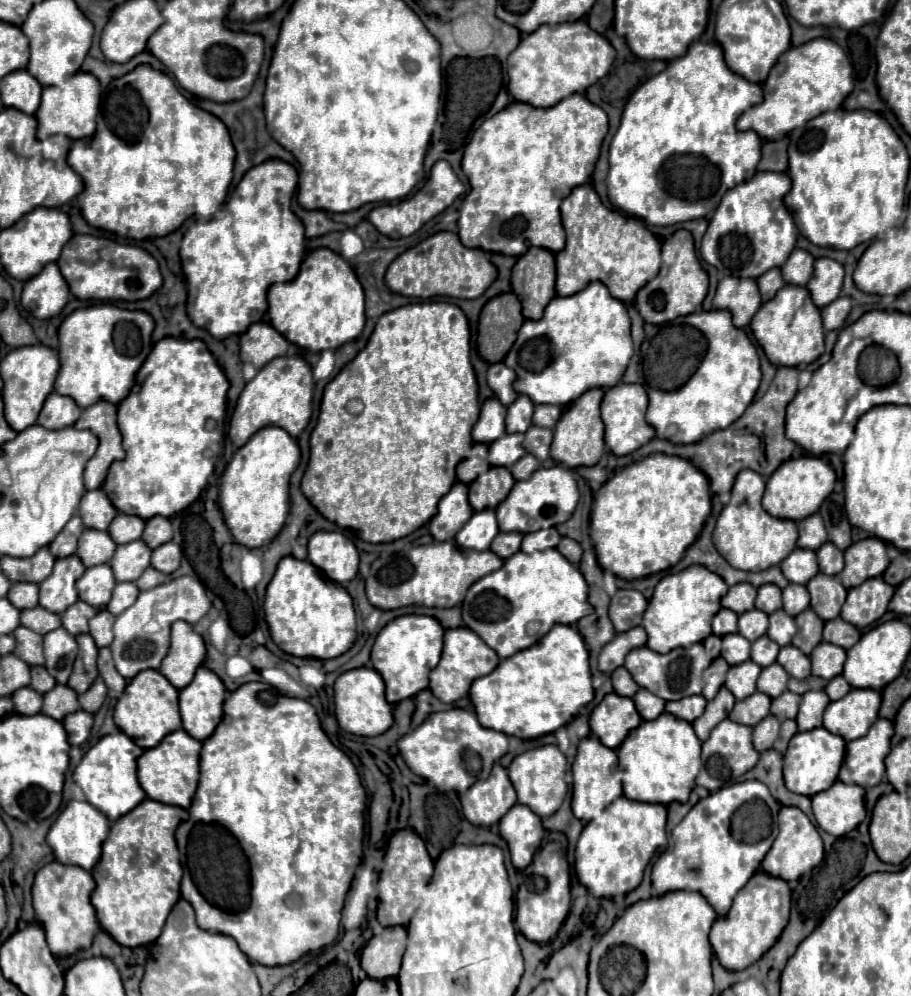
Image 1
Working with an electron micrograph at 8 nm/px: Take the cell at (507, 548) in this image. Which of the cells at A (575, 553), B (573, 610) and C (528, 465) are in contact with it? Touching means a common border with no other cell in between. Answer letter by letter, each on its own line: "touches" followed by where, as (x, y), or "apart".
A: apart
B: touches (512, 555)
C: apart

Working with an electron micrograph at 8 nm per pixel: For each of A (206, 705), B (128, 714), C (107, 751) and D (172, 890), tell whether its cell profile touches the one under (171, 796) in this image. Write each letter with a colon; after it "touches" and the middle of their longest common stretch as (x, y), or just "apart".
A: touches (191, 735)
B: touches (163, 738)
C: touches (137, 776)
D: touches (167, 803)

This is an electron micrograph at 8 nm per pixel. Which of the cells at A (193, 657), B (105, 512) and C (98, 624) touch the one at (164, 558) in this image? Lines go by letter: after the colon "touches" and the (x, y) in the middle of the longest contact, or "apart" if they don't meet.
A: apart
B: apart
C: apart

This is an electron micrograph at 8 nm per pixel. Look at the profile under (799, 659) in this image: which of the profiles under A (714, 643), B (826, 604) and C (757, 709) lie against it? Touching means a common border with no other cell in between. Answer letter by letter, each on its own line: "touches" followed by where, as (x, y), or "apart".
A: apart
B: apart
C: apart

